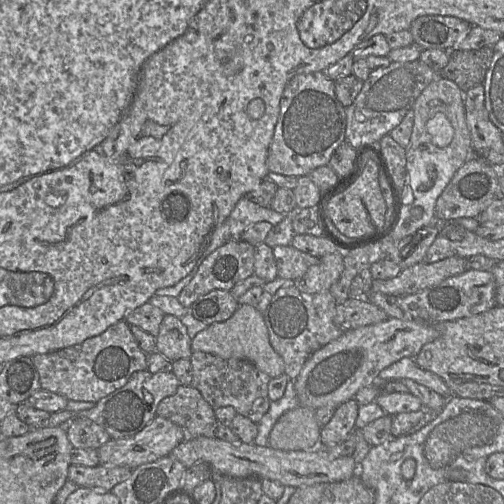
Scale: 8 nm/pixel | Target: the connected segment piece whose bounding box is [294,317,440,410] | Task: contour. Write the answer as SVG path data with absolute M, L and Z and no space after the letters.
M390 317L377 324L345 331L315 351L294 379L299 405L314 410L328 405L339 406L355 398L362 387L374 384L383 369L404 357L415 358L426 343L439 335L433 323Z

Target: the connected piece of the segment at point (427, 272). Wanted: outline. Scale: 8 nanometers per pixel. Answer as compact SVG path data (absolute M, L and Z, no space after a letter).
M457 256L432 264L418 263L403 269L392 279L373 280L372 291L401 298L414 294L468 270L468 259Z

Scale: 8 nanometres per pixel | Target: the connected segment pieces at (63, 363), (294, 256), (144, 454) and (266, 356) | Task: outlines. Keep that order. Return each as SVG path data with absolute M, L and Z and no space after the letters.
M121 320L105 332L88 338L81 344L35 355L32 359L40 376L41 389L71 401L97 403L123 387L135 372L147 370L148 357L149 354L141 349L134 337L130 325Z
M292 245L273 248L277 263L278 277L294 281L302 277L310 266L319 263L320 258L302 252Z
M156 416L145 428L132 437L110 439L98 449L99 465L104 467L129 467L135 469L168 456L186 439L184 430L171 421Z
M239 305L236 312L224 322L208 325L192 339L193 352L201 351L217 355L223 359L244 359L253 363L259 370L276 378L284 374L285 364L282 357L273 349L264 315L255 306Z

